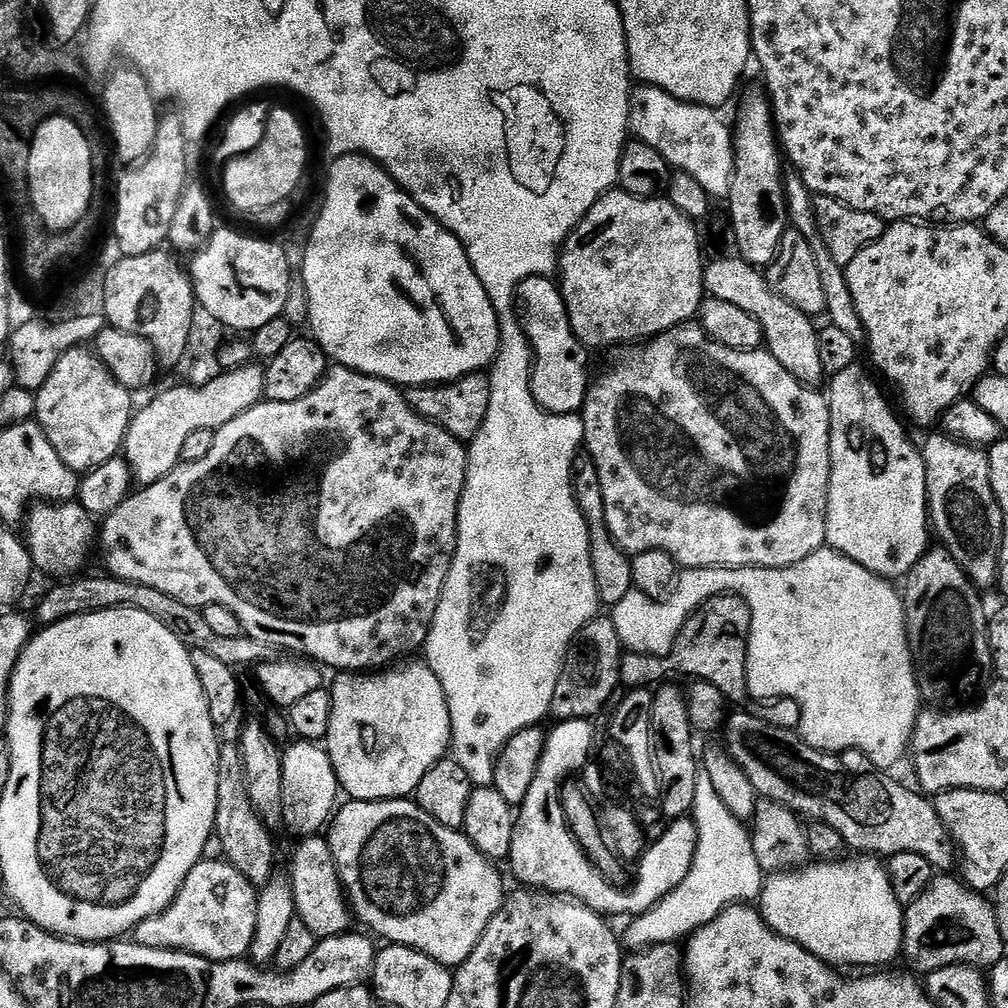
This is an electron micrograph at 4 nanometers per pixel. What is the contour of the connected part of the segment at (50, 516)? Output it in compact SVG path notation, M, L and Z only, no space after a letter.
M40 504L37 505L28 516L26 529L28 528L28 536L26 535L26 546L31 554L33 567L48 576L52 576L54 580L67 579L68 572L78 572L84 566L84 554L90 548L90 542L94 534L93 517L84 510L80 504L65 505Z

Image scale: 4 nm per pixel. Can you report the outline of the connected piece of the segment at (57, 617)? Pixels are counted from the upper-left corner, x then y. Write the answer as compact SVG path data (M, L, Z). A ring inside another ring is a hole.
M113 576L105 577L84 578L72 584L70 584L71 582L64 582L55 585L58 587L52 589L38 606L38 614L43 621L42 624L46 626L57 624L67 617L81 616L82 613L101 612L104 609L134 608L150 614L151 617L158 618L183 645L189 648L189 651L203 650L232 667L242 668L246 664L252 666L269 657L268 646L256 639L250 639L243 634L238 638L219 637L208 625L201 609L186 606L185 603L178 602L170 595L155 590L154 587L148 587L140 583L130 583L128 580L120 580Z

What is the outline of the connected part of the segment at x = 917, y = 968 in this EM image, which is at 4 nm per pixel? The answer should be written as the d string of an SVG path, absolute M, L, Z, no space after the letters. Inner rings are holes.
M952 874L937 875L922 890L922 894L915 902L904 908L904 947L903 959L908 959L908 964L913 973L927 974L937 972L946 966L955 964L971 964L973 966L993 966L1006 956L1006 942L998 930L998 918L995 907L988 904L980 897L977 889L969 886L963 879L955 880Z

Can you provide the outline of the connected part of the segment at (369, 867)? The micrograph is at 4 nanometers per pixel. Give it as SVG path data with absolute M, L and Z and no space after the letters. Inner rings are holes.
M349 799L347 803L341 803L333 815L326 832L326 844L332 849L332 857L340 871L340 882L359 923L361 920L365 929L373 928L368 930L377 937L380 935L384 942L404 944L434 958L439 964L464 964L506 899L504 880L496 869L499 867L487 860L463 831L434 822L426 810L416 805L415 799Z

